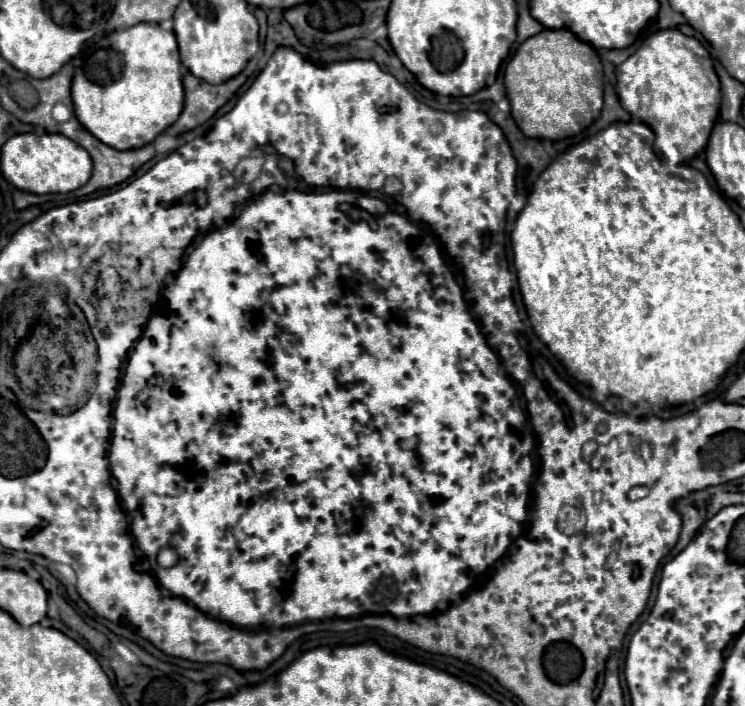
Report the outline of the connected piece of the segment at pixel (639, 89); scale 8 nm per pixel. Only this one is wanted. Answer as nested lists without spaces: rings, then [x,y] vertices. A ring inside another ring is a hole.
[[[678,28],[659,30],[643,40],[635,54],[631,54],[615,70],[617,76],[616,90],[623,108],[637,120],[653,128],[655,134],[654,148],[667,164],[681,164],[691,160],[701,152],[709,140],[711,128],[719,114],[721,104],[720,82],[713,68],[712,58],[701,43],[693,37],[686,36]]]

